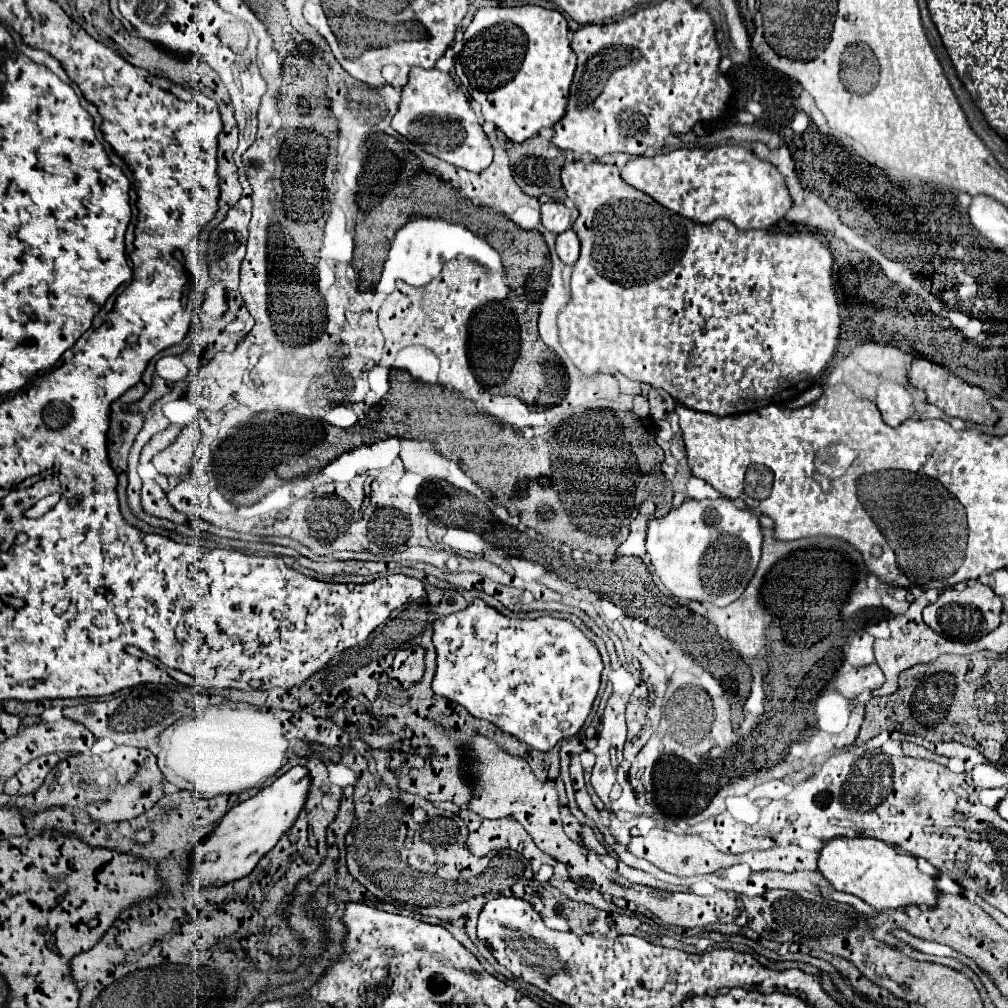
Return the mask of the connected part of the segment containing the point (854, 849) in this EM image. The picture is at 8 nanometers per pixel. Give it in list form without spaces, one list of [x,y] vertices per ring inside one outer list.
[[[835,838],[825,842],[819,852],[819,870],[839,892],[859,896],[875,910],[903,910],[907,906],[937,904],[935,876],[923,874],[917,868],[917,858],[899,854],[893,846],[875,838]]]

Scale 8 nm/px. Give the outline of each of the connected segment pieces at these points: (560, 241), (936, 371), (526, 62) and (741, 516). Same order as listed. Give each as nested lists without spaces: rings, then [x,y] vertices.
[[[565,230],[557,236],[557,254],[563,264],[573,266],[575,260],[579,258],[579,250],[581,250],[581,244],[573,230]]]
[[[917,358],[911,364],[909,378],[911,378],[911,384],[915,388],[919,388],[919,390],[923,390],[927,394],[929,404],[935,404],[947,416],[957,416],[961,420],[969,420],[969,422],[985,424],[985,426],[993,426],[999,420],[997,412],[991,408],[991,404],[987,402],[985,392],[979,386],[971,386],[971,384],[963,382],[961,378],[957,378],[955,374],[951,374],[947,368],[943,368],[939,364],[933,364],[933,362],[925,360],[925,358]]]
[[[533,4],[501,6],[481,8],[465,28],[463,40],[453,44],[455,74],[461,86],[465,88],[465,92],[469,92],[471,100],[481,106],[483,118],[493,122],[511,142],[525,142],[541,128],[555,126],[563,118],[569,86],[577,64],[577,56],[569,46],[567,34],[567,20],[557,10],[547,10]]]
[[[687,498],[679,508],[671,510],[667,516],[653,518],[647,530],[647,554],[653,572],[659,576],[659,580],[667,582],[669,590],[681,590],[681,594],[687,594],[687,600],[709,602],[715,606],[727,606],[741,596],[759,564],[761,542],[763,532],[759,520],[747,508],[737,508],[735,502],[729,498],[701,502]]]

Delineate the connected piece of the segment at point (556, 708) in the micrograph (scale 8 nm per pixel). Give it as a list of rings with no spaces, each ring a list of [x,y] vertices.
[[[477,598],[471,608],[467,606],[443,620],[435,620],[433,644],[437,650],[437,668],[431,682],[435,694],[461,704],[473,716],[493,722],[503,732],[543,752],[551,750],[559,740],[573,736],[583,726],[599,690],[601,656],[595,644],[569,620],[549,616],[535,620],[509,618]]]

